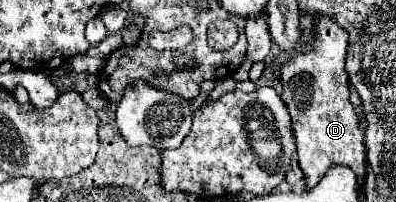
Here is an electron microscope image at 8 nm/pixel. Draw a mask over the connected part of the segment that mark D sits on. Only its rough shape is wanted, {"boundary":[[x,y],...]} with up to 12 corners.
{"boundary":[[328,16],[282,64],[282,100],[310,186],[334,164],[366,178],[344,68]]}

